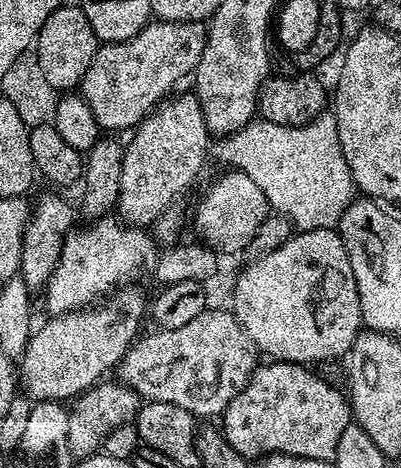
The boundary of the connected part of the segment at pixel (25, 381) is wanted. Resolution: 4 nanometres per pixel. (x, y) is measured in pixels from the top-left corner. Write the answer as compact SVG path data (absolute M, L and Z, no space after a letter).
M133 287L122 288L114 292L108 299L78 312L50 316L48 318L50 321L38 333L36 330L30 336L25 352L19 358L19 385L34 402L59 401L65 403L70 399L76 399L98 384L108 374L105 372L112 365L113 368L120 366L121 360L125 358L125 352L142 332L141 320L147 317L147 297L145 301L144 295L139 290L129 288Z

